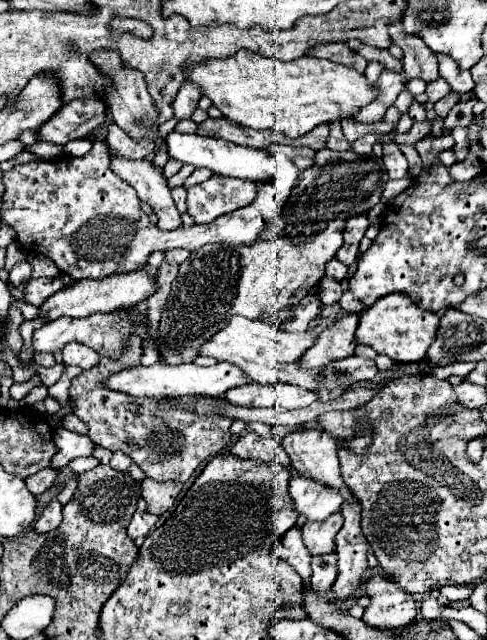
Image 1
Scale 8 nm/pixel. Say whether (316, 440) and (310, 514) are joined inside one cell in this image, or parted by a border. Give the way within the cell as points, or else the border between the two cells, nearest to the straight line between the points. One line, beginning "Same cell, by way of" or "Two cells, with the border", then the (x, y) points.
Two cells, with the border (295, 474), (314, 479), (316, 483), (321, 483), (323, 486), (337, 488), (342, 494), (344, 501)

